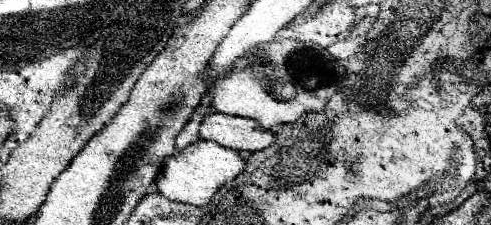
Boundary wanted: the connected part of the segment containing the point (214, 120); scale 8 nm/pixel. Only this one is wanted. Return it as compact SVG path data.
M209 113L201 123L201 139L211 139L229 149L253 153L273 145L275 133L261 129L261 125L257 125L253 119Z

